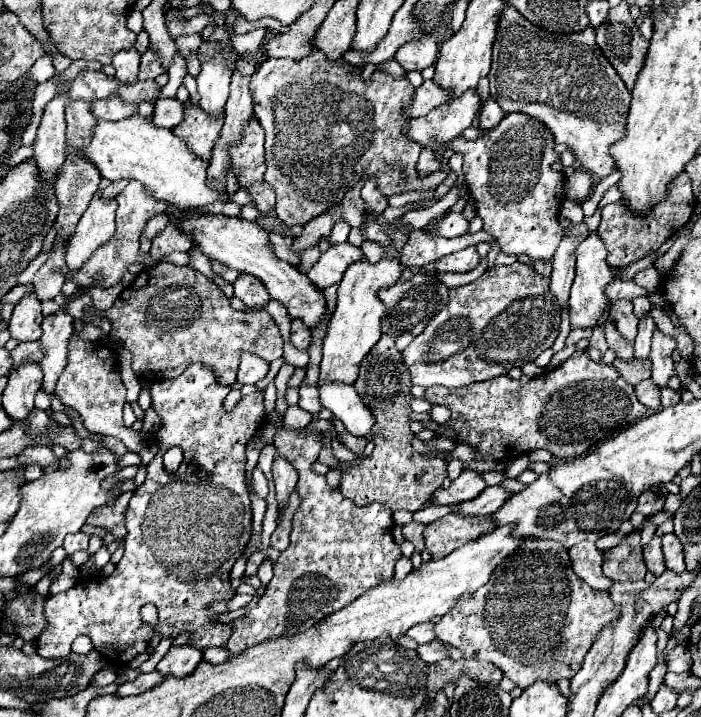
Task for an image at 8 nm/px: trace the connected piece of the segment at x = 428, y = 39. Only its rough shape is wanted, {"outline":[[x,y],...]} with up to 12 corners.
{"outline":[[437,33],[401,45],[395,59],[405,71],[437,61]]}

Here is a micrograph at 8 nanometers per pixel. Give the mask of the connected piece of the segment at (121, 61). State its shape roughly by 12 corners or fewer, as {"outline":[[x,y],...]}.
{"outline":[[135,47],[113,57],[115,79],[123,85],[137,81],[141,55]]}

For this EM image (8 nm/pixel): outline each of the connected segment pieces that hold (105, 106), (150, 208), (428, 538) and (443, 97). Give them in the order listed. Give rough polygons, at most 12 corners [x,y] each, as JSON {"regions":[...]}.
{"regions":[[[119,95],[93,103],[97,119],[121,121],[137,115],[139,103],[127,103]],[[139,181],[117,197],[115,235],[69,279],[107,289],[141,261],[145,223],[167,203]],[[449,513],[423,537],[441,559],[471,539],[491,533],[487,517]],[[433,81],[415,89],[405,115],[423,117],[447,101]]]}

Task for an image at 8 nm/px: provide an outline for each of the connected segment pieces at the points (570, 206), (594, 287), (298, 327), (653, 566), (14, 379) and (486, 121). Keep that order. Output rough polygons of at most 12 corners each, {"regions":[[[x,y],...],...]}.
{"regions":[[[563,201],[559,213],[572,223],[583,222],[581,206]],[[597,233],[577,247],[571,329],[593,329],[613,275]],[[291,321],[291,343],[301,351],[311,345],[311,331]],[[661,537],[643,549],[645,565],[657,577],[665,571]],[[37,363],[9,375],[3,409],[11,421],[27,419],[41,389]],[[493,99],[483,105],[479,127],[495,129],[505,113]]]}

